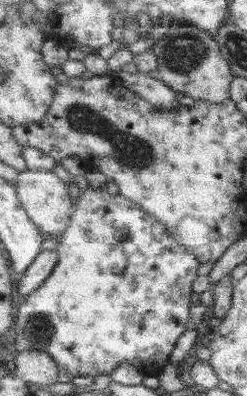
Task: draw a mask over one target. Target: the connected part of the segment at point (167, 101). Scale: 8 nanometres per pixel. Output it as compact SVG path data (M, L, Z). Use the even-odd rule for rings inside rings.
M120 70L116 75L124 82L124 86L153 104L155 108L170 111L179 106L175 91L166 85L166 82L161 78L152 78L148 73L140 70L138 73Z

